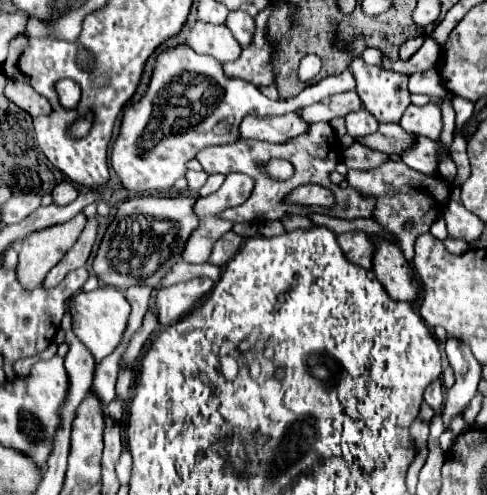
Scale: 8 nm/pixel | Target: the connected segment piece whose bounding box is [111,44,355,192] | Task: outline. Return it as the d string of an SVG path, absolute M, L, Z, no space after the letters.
M175 44L157 54L143 98L125 108L119 136L113 142L111 164L125 188L135 192L163 192L185 174L185 164L195 158L201 148L235 142L237 128L247 114L269 116L295 112L307 104L321 102L325 96L349 90L355 90L355 80L353 74L345 70L339 76L329 76L307 86L295 98L271 100L245 80L225 78L221 64L213 56L197 54L187 44Z

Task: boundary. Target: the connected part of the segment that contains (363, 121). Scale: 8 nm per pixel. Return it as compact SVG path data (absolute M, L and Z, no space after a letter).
M361 108L357 112L349 112L345 116L345 124L347 124L347 134L355 140L377 132L377 126L379 126L375 116L371 112L367 112L365 108Z

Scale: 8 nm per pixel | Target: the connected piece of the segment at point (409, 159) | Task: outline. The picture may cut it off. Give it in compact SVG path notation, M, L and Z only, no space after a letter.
M421 138L417 148L403 152L401 158L409 168L431 176L431 174L437 174L437 160L439 160L439 152L443 148L445 148L445 144L437 144L431 138Z

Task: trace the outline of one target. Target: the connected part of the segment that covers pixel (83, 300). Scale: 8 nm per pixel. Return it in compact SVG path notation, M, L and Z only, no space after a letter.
M101 286L93 292L79 292L69 302L69 310L73 314L73 332L91 350L95 362L101 362L105 356L109 356L121 344L131 306L119 288Z

